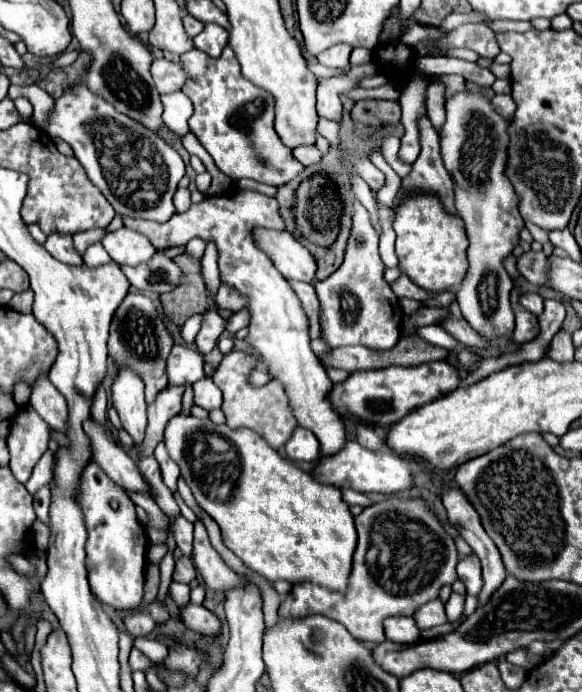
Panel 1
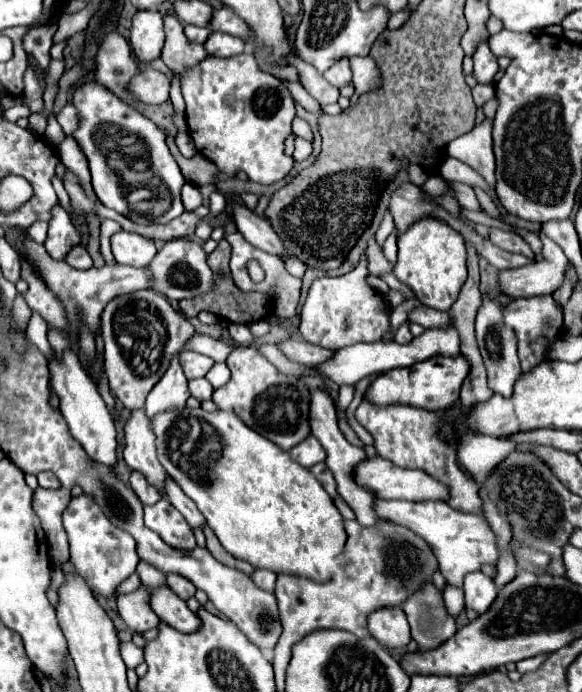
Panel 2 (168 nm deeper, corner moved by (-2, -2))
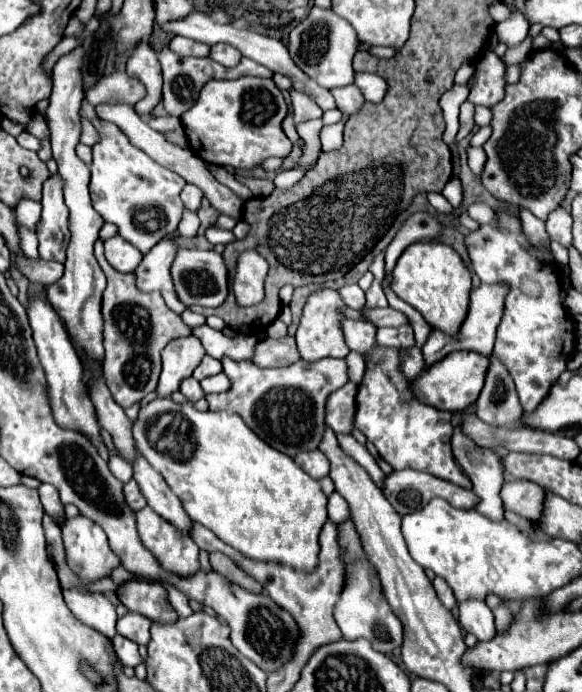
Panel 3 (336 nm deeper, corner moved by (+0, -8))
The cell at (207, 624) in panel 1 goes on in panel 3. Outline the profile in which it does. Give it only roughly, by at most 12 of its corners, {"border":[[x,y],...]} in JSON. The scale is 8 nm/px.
{"border":[[147,580],[119,586],[127,610],[161,624],[177,622],[165,588]]}

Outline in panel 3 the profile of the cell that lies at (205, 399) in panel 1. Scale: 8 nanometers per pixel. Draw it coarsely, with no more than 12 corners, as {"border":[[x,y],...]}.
{"border":[[195,378],[181,382],[183,392],[191,402],[205,396]]}

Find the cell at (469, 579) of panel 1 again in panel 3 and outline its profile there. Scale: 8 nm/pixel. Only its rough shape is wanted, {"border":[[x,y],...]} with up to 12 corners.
{"border":[[485,600],[459,604],[459,624],[489,640],[495,636],[493,612]]}

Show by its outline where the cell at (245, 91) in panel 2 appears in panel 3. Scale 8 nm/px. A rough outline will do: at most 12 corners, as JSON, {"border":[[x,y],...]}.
{"border":[[209,80],[181,116],[207,164],[253,170],[293,144],[273,80]]}

